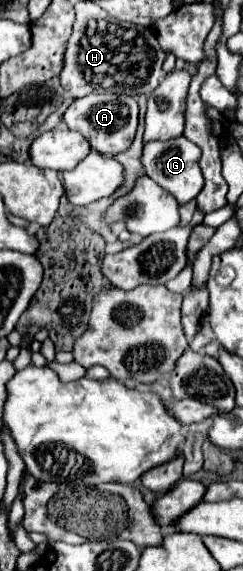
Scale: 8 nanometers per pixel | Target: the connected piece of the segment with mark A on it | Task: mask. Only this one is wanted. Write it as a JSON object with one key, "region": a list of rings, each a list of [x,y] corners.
{"region":[[[90,93],[86,97],[76,99],[68,111],[64,113],[64,123],[68,129],[78,129],[92,145],[92,149],[104,155],[118,155],[128,149],[138,127],[138,103],[130,95],[114,95],[114,93]]]}

